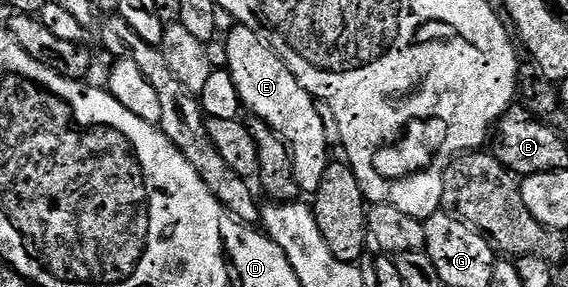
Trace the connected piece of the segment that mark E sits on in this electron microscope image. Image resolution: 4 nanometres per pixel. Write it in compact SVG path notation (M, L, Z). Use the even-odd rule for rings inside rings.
M236 26L226 37L226 45L226 71L234 78L234 86L238 86L241 105L247 111L249 108L255 119L262 121L288 145L297 189L301 193L314 194L318 186L322 186L322 178L330 163L328 132L324 129L317 101L300 85L298 78L285 66L284 61L251 28Z

